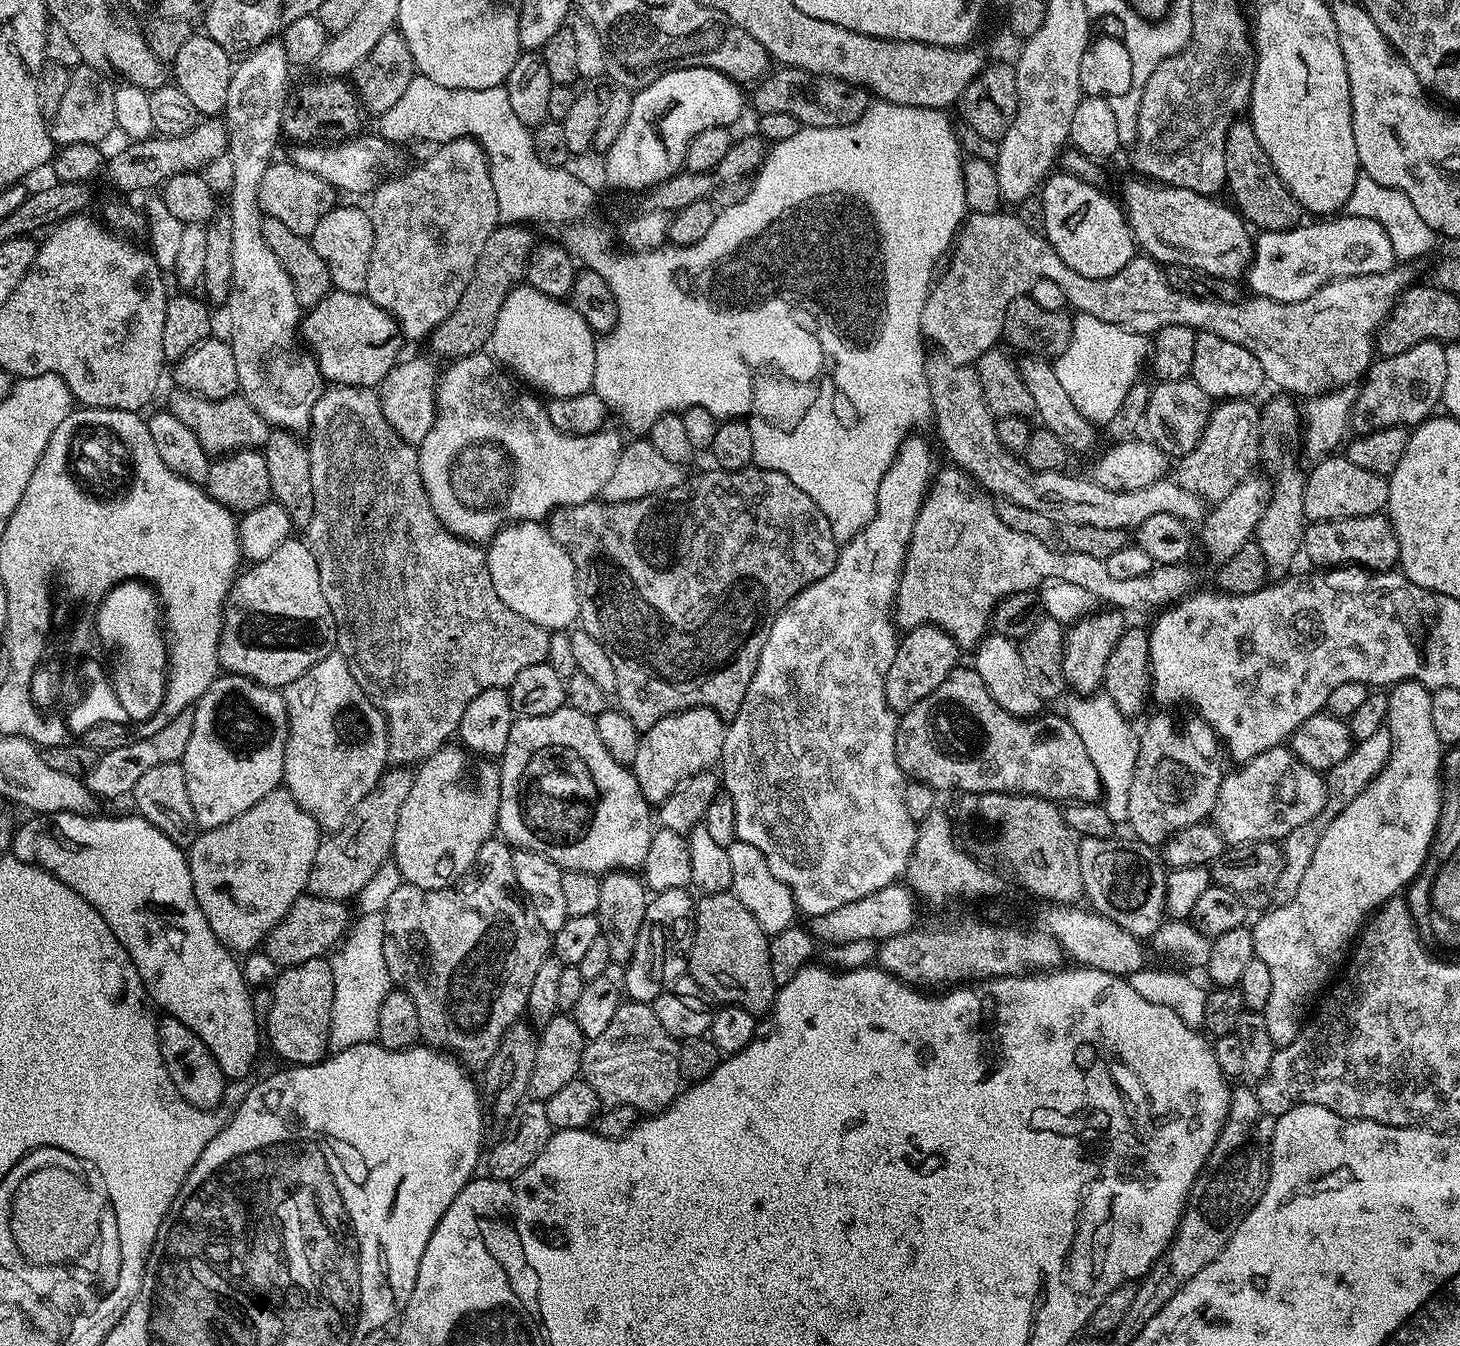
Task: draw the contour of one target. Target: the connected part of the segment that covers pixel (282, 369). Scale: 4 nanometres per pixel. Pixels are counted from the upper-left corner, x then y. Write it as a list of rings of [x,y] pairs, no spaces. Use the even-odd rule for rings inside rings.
[[[274,38],[253,48],[241,60],[243,61],[239,61],[232,69],[229,89],[226,92],[226,106],[222,113],[228,134],[226,160],[230,162],[232,176],[232,181],[228,184],[226,208],[226,214],[230,218],[230,255],[234,266],[232,288],[228,292],[226,305],[228,328],[232,331],[230,343],[234,350],[234,366],[238,366],[239,395],[243,396],[246,402],[250,402],[250,406],[254,406],[254,410],[258,410],[258,414],[262,414],[262,418],[273,429],[284,428],[287,432],[300,434],[311,425],[314,402],[322,391],[322,377],[315,358],[302,347],[298,339],[302,309],[294,298],[294,286],[290,282],[290,276],[286,274],[286,270],[282,270],[282,264],[278,262],[278,258],[274,258],[274,250],[270,250],[270,246],[266,246],[266,240],[262,238],[262,213],[258,202],[260,187],[270,170],[268,162],[282,134],[283,114],[288,101],[286,86],[290,65],[283,43]]]

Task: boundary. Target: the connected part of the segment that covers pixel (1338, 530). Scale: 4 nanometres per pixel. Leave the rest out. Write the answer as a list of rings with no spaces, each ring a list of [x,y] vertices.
[[[1387,515],[1317,520],[1309,523],[1304,530],[1303,555],[1313,560],[1321,569],[1355,566],[1367,568],[1370,572],[1387,572],[1395,569],[1400,562],[1398,538]]]

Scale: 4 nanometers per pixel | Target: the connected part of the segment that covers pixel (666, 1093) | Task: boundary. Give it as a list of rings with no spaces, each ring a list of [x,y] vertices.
[[[624,1002],[621,1003],[618,1014],[614,1014],[610,1026],[606,1026],[605,1032],[585,1043],[583,1055],[580,1057],[580,1072],[583,1080],[594,1086],[601,1105],[625,1104],[634,1106],[641,1113],[655,1114],[667,1108],[681,1091],[679,1048],[676,1037],[662,1030],[662,1022],[658,1022],[651,1004]]]

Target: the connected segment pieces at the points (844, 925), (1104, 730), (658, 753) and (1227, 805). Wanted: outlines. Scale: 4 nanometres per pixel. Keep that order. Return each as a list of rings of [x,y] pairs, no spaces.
[[[897,882],[874,894],[866,894],[856,902],[846,902],[846,906],[838,906],[836,910],[811,917],[810,931],[817,941],[825,945],[853,942],[858,939],[883,942],[891,936],[897,936],[913,928],[917,923],[916,903],[917,897],[907,883]]]
[[[1103,690],[1095,694],[1076,694],[1069,702],[1066,715],[1068,721],[1078,730],[1078,738],[1082,738],[1082,746],[1086,746],[1086,754],[1090,754],[1090,762],[1094,762],[1094,770],[1098,770],[1102,803],[1106,814],[1110,814],[1113,825],[1120,826],[1128,819],[1130,806],[1130,782],[1134,782],[1134,762],[1138,762],[1137,729],[1132,729],[1133,721],[1114,706],[1112,699]]]
[[[685,708],[682,712],[675,712],[658,722],[654,726],[643,729],[634,762],[630,766],[636,776],[642,794],[648,799],[649,805],[658,806],[670,796],[672,791],[686,778],[696,772],[706,772],[715,769],[721,763],[724,754],[724,729],[726,720],[721,713],[713,708]]]
[[[1291,747],[1271,748],[1252,760],[1245,760],[1237,772],[1229,771],[1220,781],[1218,798],[1212,807],[1211,823],[1222,834],[1225,845],[1239,846],[1263,840],[1283,841],[1290,830],[1311,824],[1328,800],[1328,785],[1321,773],[1299,760]]]

